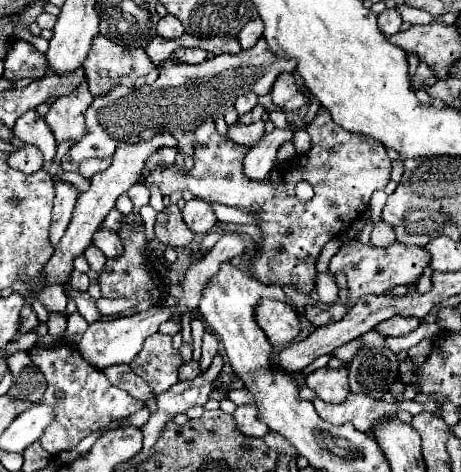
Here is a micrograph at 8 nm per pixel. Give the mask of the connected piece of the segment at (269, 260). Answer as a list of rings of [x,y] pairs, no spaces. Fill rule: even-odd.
[[[319,108],[305,130],[311,134],[311,150],[281,162],[265,180],[253,182],[243,174],[247,148],[221,138],[215,130],[215,122],[207,120],[194,132],[193,170],[185,172],[179,166],[155,168],[143,178],[143,184],[157,186],[165,196],[177,190],[189,190],[209,202],[257,212],[263,240],[257,244],[257,258],[251,272],[263,284],[283,286],[291,282],[299,292],[309,294],[313,290],[315,262],[321,248],[333,236],[347,230],[353,220],[361,218],[363,210],[369,208],[371,194],[387,186],[391,180],[391,160],[383,144],[363,140],[359,134],[345,132],[341,126],[333,124],[327,108]],[[301,180],[313,184],[315,196],[309,202],[301,202],[295,196],[295,184]]]

